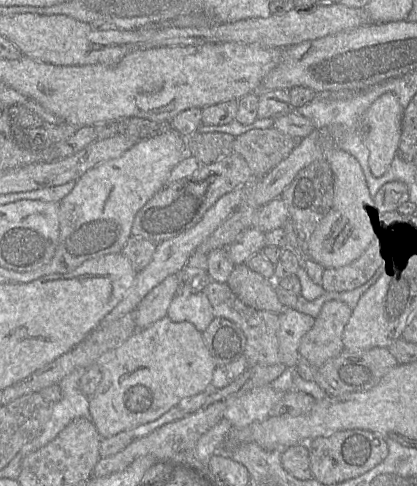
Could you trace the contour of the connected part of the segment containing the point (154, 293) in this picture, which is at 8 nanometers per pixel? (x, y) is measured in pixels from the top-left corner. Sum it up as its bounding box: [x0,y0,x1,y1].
[134,275,177,330]

